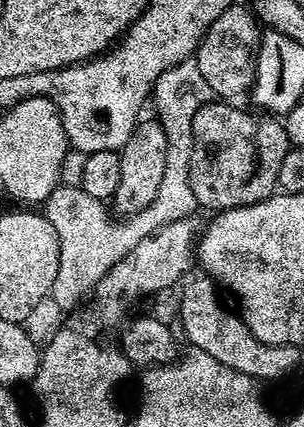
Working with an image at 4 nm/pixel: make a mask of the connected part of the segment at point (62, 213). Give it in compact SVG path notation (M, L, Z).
M196 60L179 63L157 77L151 101L155 103L156 118L167 135L166 170L159 183L159 195L143 211L115 221L109 215L108 206L93 195L88 195L80 186L58 185L51 195L44 198L41 214L55 227L60 243L59 272L49 297L61 310L66 313L76 310L96 290L107 270L121 262L139 243L167 222L177 222L198 212L195 191L191 191L193 120L199 107L207 104L213 96Z

